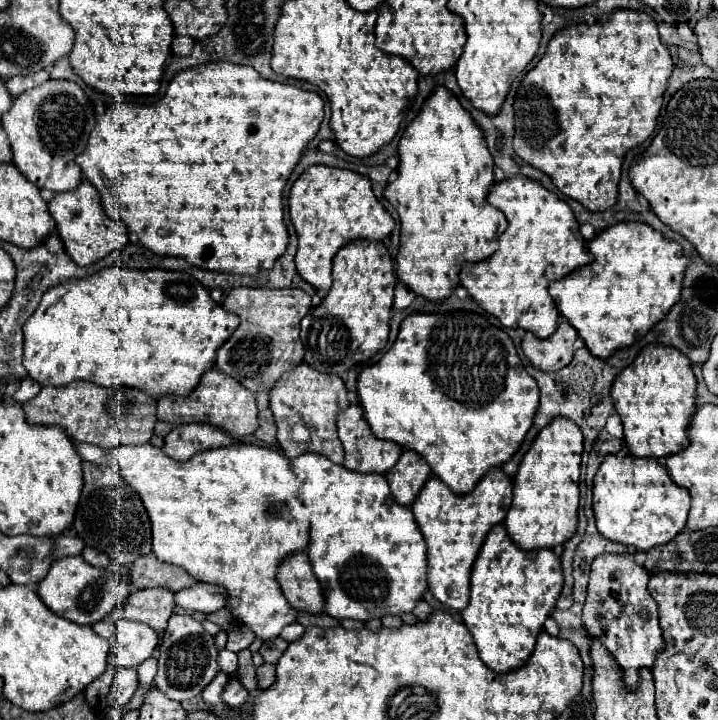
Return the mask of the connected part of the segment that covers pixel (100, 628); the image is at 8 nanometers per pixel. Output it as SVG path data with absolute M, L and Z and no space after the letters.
M100 621L100 623L94 623L92 629L94 629L98 635L106 637L110 643L114 643L114 623L110 623L110 621Z

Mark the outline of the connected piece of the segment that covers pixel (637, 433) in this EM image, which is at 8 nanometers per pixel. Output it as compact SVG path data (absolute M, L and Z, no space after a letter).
M646 345L636 359L618 373L610 389L616 413L624 425L624 439L634 457L668 457L688 445L686 427L694 413L696 377L690 361L668 345Z

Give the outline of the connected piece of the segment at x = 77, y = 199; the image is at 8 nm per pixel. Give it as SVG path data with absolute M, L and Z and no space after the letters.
M80 181L80 185L72 191L64 191L64 193L56 193L50 201L48 201L48 209L50 215L56 221L56 231L64 243L66 253L78 263L78 265L90 265L96 263L98 259L102 259L104 255L120 249L126 241L128 235L126 231L106 215L102 203L100 203L100 195L94 189L94 185L90 185L90 181Z

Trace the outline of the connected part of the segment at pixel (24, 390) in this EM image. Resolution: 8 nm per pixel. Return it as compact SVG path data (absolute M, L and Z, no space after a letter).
M26 377L26 379L22 379L22 381L20 381L20 389L12 395L12 401L26 403L26 401L30 401L32 397L36 397L36 395L38 395L38 389L42 389L42 387L40 387L40 383L34 383L30 377Z

